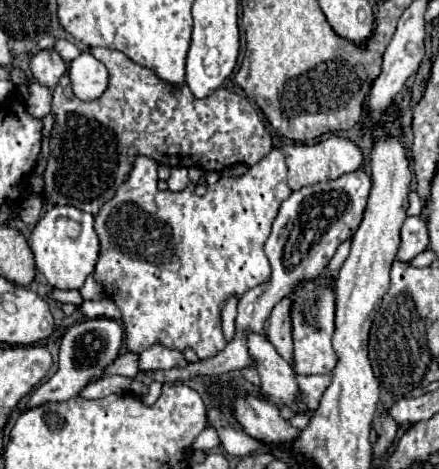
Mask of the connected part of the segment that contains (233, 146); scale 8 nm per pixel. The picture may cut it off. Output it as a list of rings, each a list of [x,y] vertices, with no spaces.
[[[89,47],[89,53],[107,67],[111,75],[111,85],[101,95],[101,103],[79,101],[71,91],[67,75],[63,75],[59,85],[55,87],[51,101],[55,123],[51,129],[49,157],[43,173],[43,193],[51,205],[73,205],[81,211],[97,215],[101,205],[109,201],[115,195],[115,189],[125,181],[135,155],[147,155],[157,163],[167,163],[171,167],[199,165],[205,171],[223,171],[235,163],[255,165],[273,149],[271,135],[259,121],[255,107],[247,97],[241,97],[227,89],[215,89],[207,99],[197,99],[189,91],[187,83],[179,87],[169,85],[167,81],[159,79],[151,69],[137,65],[121,51]]]

